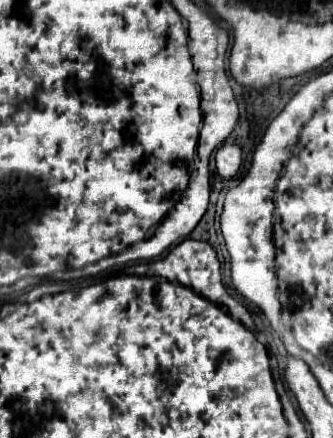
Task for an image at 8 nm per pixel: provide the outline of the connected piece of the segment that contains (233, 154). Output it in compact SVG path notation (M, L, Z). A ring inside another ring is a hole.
M238 144L222 146L216 152L216 168L222 178L232 178L242 164L242 148Z

